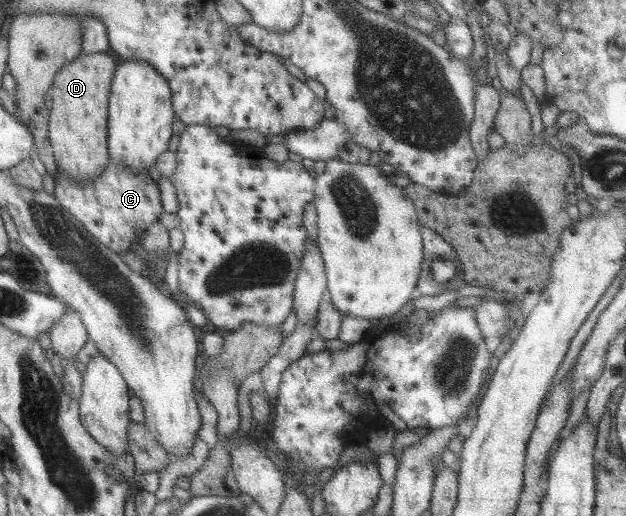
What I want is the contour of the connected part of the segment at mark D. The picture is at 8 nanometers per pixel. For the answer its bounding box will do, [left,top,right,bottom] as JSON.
[47,52,117,182]

